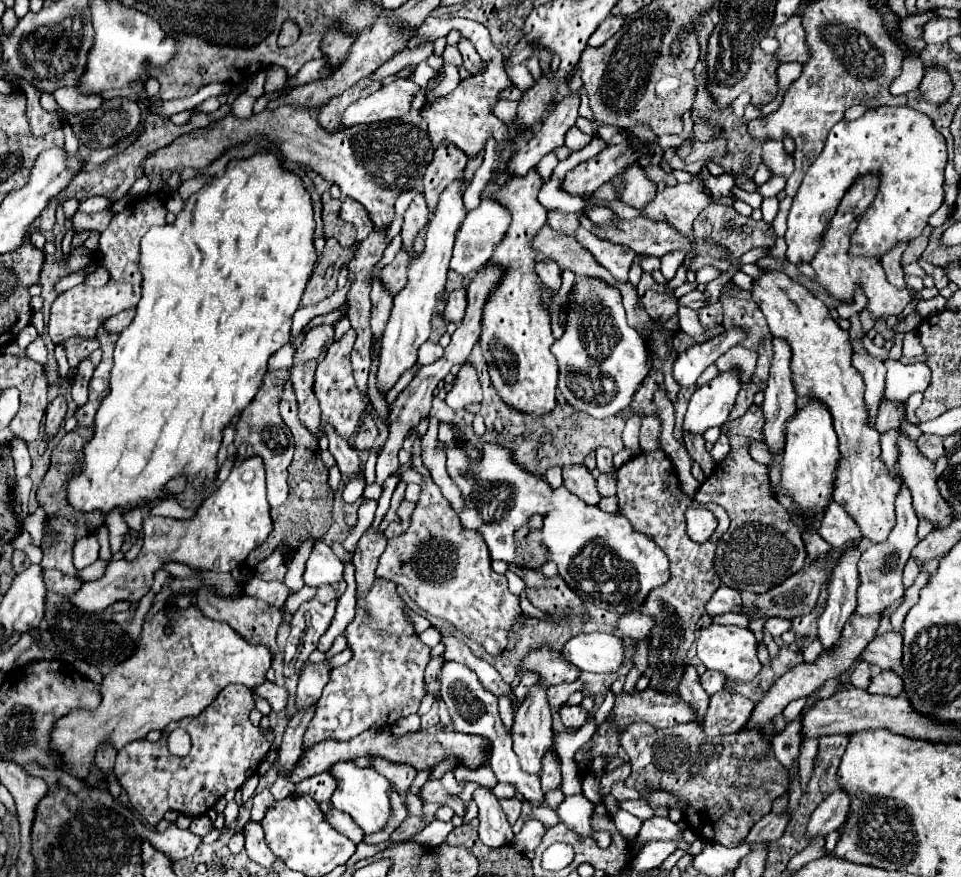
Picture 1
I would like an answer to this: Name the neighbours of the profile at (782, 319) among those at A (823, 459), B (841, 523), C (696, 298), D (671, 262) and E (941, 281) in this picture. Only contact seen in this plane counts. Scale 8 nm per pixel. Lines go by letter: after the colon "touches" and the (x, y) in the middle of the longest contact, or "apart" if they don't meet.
A: touches (834, 433)
B: touches (850, 517)
C: apart
D: apart
E: apart

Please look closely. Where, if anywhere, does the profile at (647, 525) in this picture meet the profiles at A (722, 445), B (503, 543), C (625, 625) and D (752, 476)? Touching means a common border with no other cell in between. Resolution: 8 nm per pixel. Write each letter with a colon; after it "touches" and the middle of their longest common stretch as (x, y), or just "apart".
A: apart
B: touches (657, 545)
C: touches (650, 617)
D: touches (719, 537)

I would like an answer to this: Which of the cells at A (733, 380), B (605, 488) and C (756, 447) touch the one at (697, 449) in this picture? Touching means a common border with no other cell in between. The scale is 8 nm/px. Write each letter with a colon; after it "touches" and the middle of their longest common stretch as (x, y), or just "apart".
A: touches (693, 433)
B: apart
C: apart

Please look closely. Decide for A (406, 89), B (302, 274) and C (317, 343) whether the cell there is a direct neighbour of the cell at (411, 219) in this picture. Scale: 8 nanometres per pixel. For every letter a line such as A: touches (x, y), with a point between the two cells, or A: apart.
A: apart
B: apart
C: apart

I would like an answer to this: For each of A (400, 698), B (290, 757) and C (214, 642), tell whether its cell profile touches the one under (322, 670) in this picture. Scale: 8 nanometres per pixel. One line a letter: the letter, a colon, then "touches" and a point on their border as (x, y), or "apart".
A: touches (323, 687)
B: touches (305, 708)
C: apart

